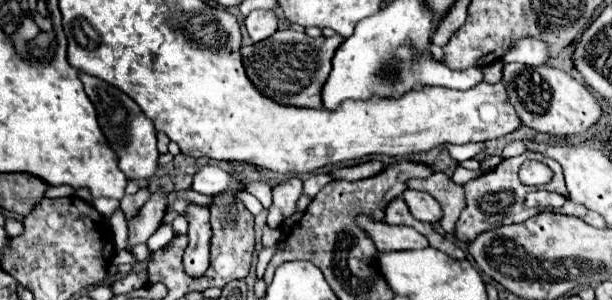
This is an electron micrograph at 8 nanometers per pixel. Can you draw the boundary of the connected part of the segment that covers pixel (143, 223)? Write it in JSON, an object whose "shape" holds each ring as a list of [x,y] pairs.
{"shape":[[[155,192],[151,200],[133,216],[127,218],[127,228],[129,228],[129,238],[127,246],[135,244],[145,244],[149,236],[161,226],[161,220],[165,216],[165,192]]]}

